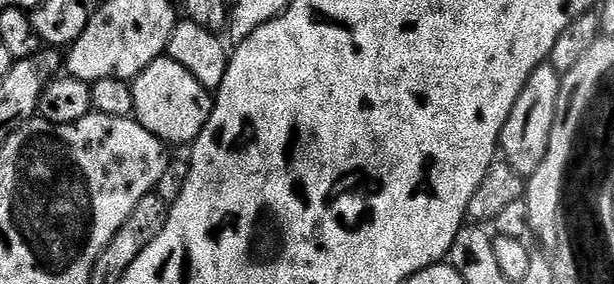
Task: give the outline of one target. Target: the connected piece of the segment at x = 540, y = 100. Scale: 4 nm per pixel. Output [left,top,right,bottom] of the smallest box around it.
[499,65,561,176]

